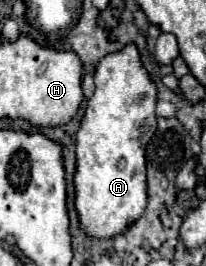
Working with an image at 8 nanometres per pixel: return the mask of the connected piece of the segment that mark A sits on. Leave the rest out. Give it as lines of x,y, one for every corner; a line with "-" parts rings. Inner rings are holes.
128,43
124,49
106,55
94,71
94,93
88,97
88,107
76,135
76,209
80,217
80,227
92,237
114,237
120,231
126,231
142,211
146,209
146,163
144,149
140,147
140,123
146,121
150,129
156,129
156,95
158,87
152,81
150,73
142,67
140,51
134,43

